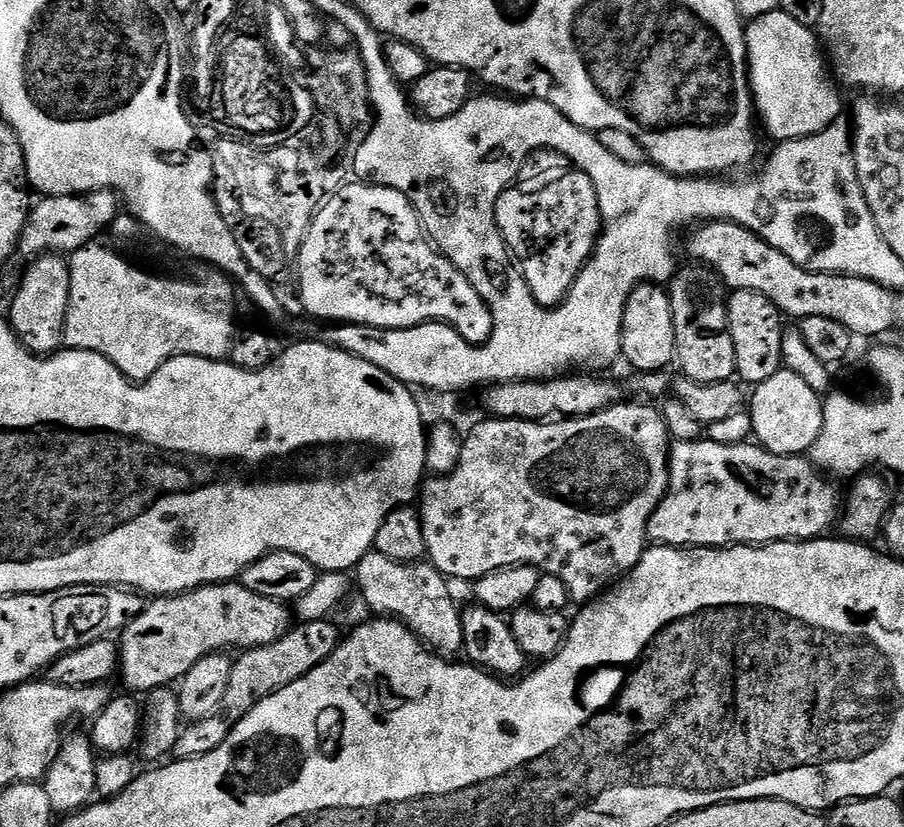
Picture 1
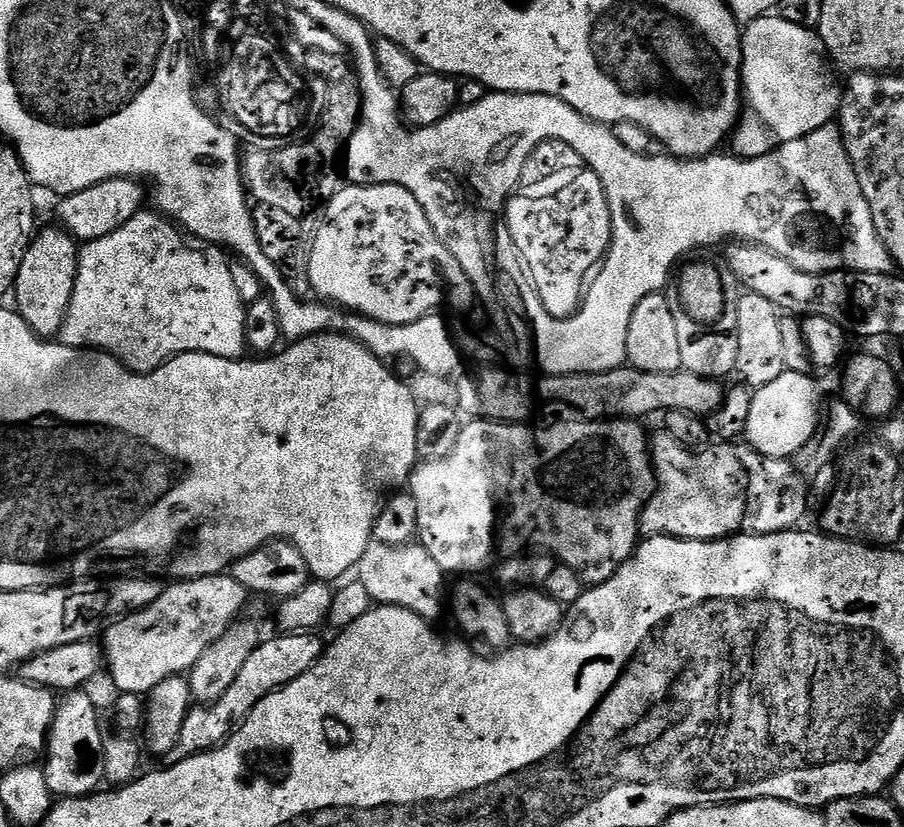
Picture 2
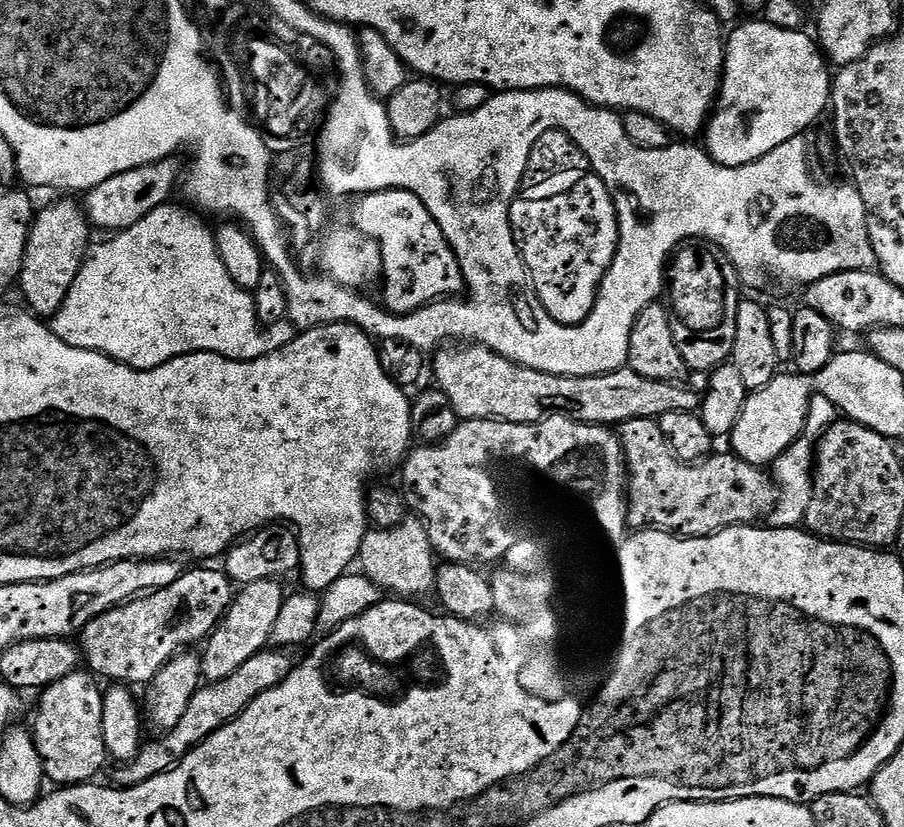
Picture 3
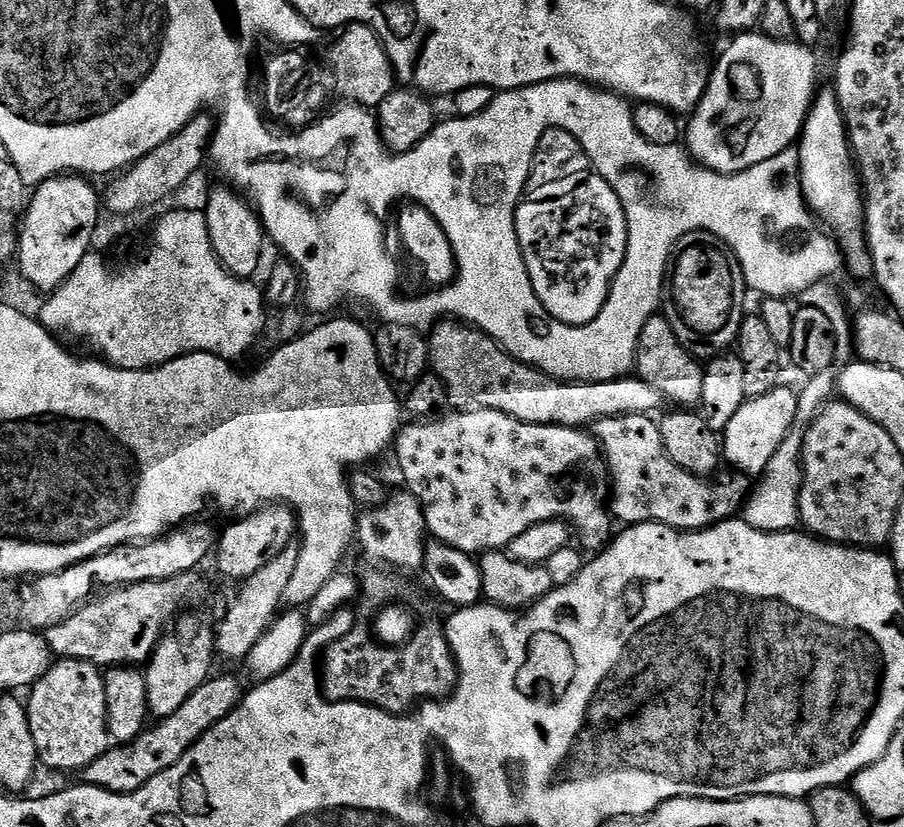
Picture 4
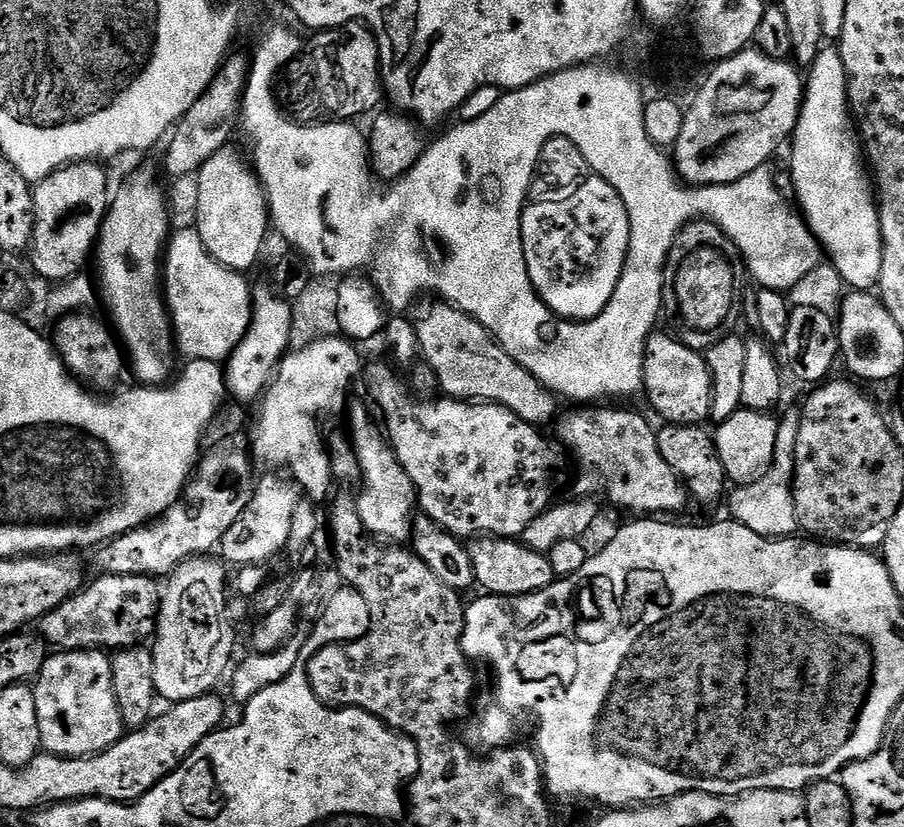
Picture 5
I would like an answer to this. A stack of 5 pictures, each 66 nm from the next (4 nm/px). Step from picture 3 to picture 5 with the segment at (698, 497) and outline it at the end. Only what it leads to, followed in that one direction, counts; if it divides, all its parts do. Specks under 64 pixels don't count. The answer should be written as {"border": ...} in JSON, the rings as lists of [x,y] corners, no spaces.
{"border":[[[580,406],[577,412],[568,412],[555,421],[555,439],[569,453],[576,455],[580,463],[580,484],[588,488],[596,479],[604,487],[608,500],[612,504],[621,504],[624,508],[636,512],[632,514],[664,514],[660,512],[680,512],[690,504],[688,489],[684,481],[666,466],[666,458],[662,458],[662,450],[658,450],[657,429],[644,416],[636,412],[627,412],[624,408],[604,408],[608,406]]]}

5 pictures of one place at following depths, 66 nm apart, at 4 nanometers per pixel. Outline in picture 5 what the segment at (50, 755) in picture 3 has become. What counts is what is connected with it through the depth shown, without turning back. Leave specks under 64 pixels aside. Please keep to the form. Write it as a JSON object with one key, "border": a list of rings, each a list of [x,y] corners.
{"border":[[[90,648],[53,651],[34,681],[34,691],[43,751],[55,756],[93,756],[118,742],[126,731],[114,692],[112,656],[107,651]]]}

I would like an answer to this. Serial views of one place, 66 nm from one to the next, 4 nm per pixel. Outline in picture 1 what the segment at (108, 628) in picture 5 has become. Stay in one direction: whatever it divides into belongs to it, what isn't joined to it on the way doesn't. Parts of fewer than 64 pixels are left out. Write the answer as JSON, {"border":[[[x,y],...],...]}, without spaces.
{"border":[[[225,582],[223,584],[207,584],[206,586],[202,586],[201,588],[195,588],[194,590],[190,590],[189,592],[183,592],[180,596],[161,596],[159,598],[153,599],[151,603],[145,607],[144,612],[142,614],[138,614],[138,618],[134,618],[134,622],[130,622],[127,626],[124,627],[123,632],[119,633],[118,643],[120,645],[120,667],[118,669],[119,675],[122,677],[124,675],[124,684],[125,689],[131,690],[136,694],[149,694],[154,691],[156,688],[167,688],[169,686],[175,685],[178,681],[181,680],[182,677],[186,674],[186,670],[190,670],[190,666],[194,666],[194,662],[202,662],[202,658],[206,658],[207,656],[215,656],[217,654],[223,653],[225,650],[232,650],[228,648],[236,648],[235,650],[247,650],[250,648],[257,648],[258,646],[266,646],[270,642],[274,642],[275,640],[280,639],[280,637],[284,636],[288,631],[293,627],[294,624],[294,612],[291,607],[285,606],[281,601],[275,600],[274,598],[262,598],[262,594],[254,594],[254,590],[246,590],[246,586],[239,582]]]}

